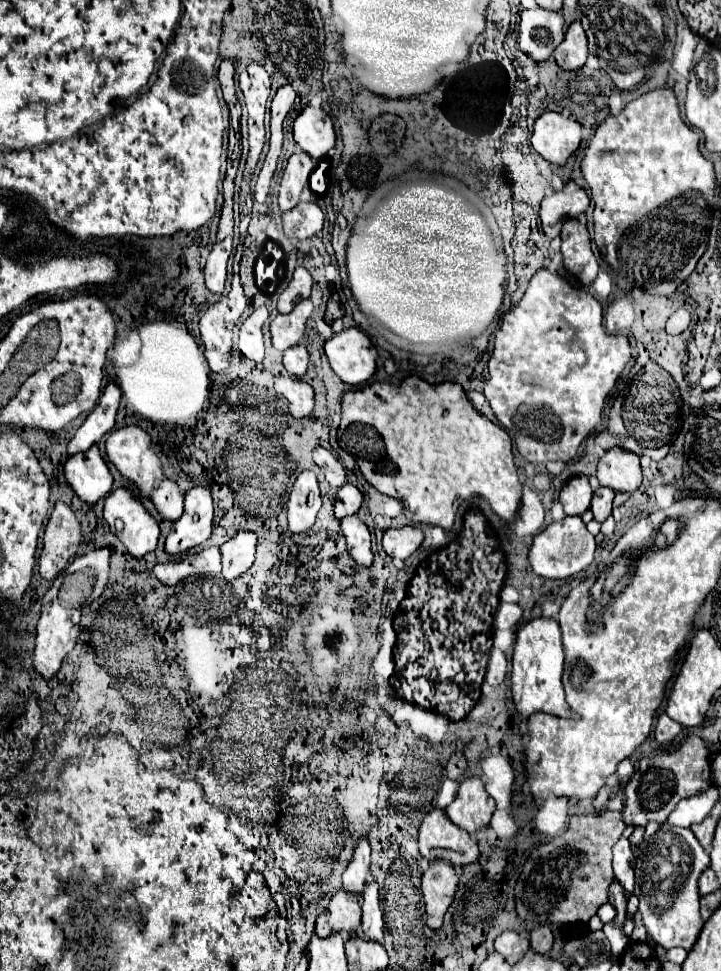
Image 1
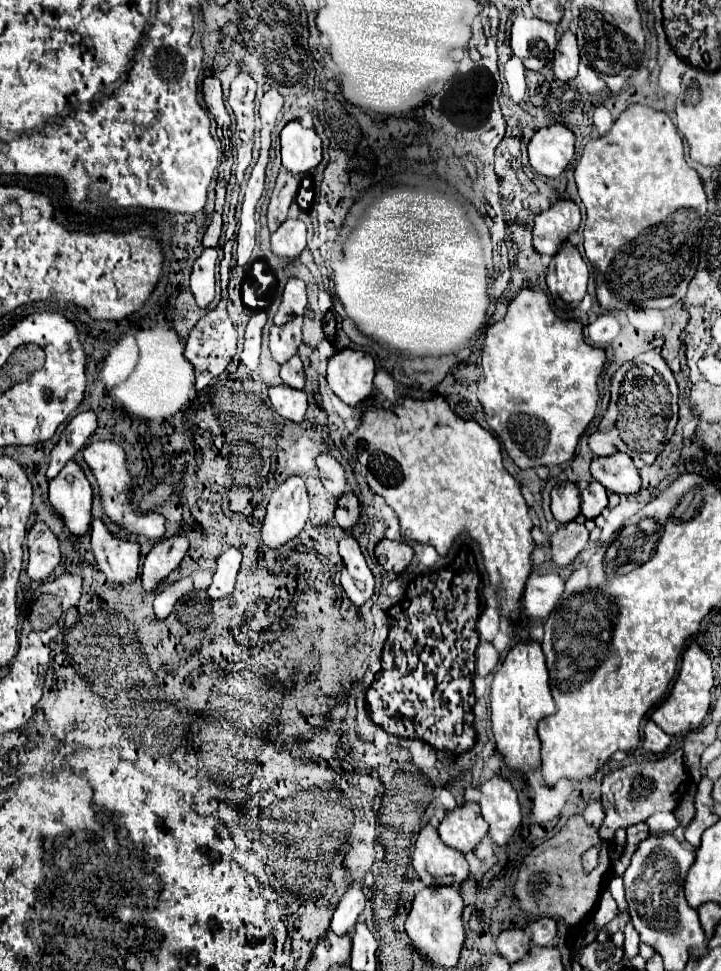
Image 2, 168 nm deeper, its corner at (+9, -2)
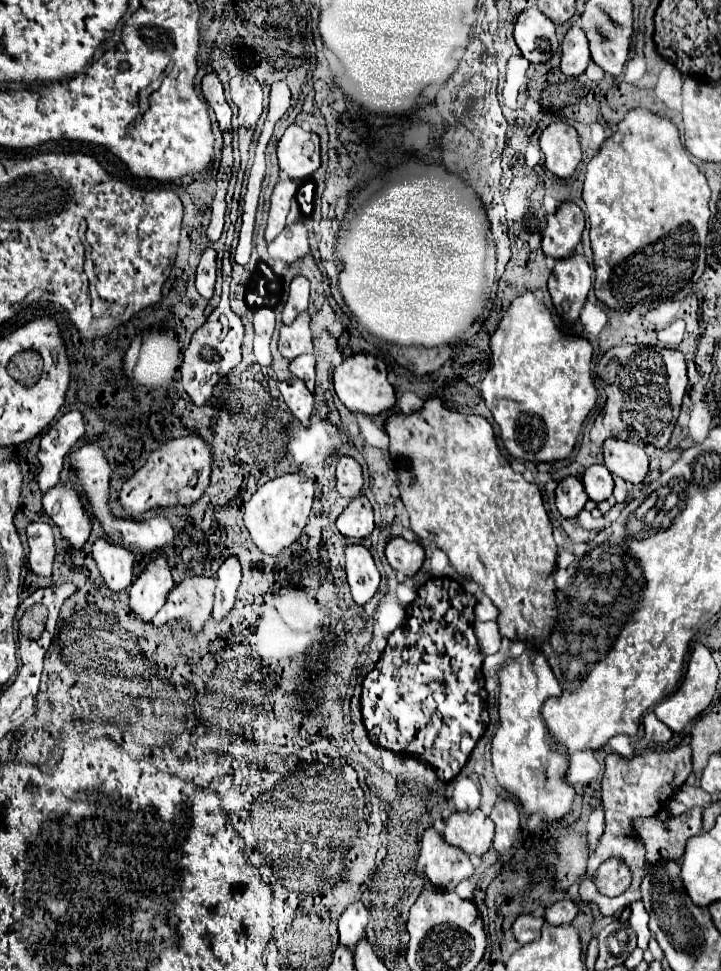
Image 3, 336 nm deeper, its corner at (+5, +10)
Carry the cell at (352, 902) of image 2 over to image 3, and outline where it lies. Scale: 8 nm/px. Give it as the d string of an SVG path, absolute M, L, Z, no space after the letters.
M364 900L352 902L344 914L340 916L338 922L338 932L340 932L340 944L346 944L350 950L358 944L358 940L364 936L364 928L368 924L370 912L364 906Z

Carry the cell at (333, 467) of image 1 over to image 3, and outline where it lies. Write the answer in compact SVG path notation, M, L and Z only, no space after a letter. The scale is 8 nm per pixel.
M342 456L336 466L336 488L344 498L362 494L362 468L352 456Z

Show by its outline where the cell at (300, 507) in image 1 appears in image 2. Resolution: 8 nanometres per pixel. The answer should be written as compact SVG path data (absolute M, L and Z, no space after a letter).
M292 476L268 498L260 538L268 548L280 548L296 538L308 520L308 494L302 478Z

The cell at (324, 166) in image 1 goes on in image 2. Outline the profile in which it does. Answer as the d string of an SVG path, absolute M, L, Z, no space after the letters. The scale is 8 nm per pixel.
M301 187L296 196L298 205L305 211L309 209L314 200L314 190L312 188Z

